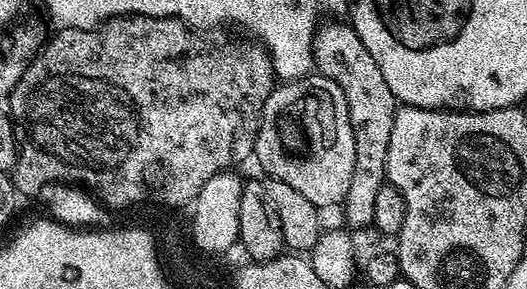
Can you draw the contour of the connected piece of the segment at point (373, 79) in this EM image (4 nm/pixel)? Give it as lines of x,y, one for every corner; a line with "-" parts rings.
324,21
315,32
313,52
314,69
333,80
333,84
337,84
341,92
345,92
345,100
349,104
349,120
353,124
353,180
349,184
349,192
342,203
341,211
347,217
348,227
370,227
373,223
374,205
377,204
377,192
387,182
389,136
393,134
397,100
389,84
385,84
385,76
381,76
381,68
377,68
377,63
373,56
369,56
365,44
361,44
361,36
357,36
350,21

